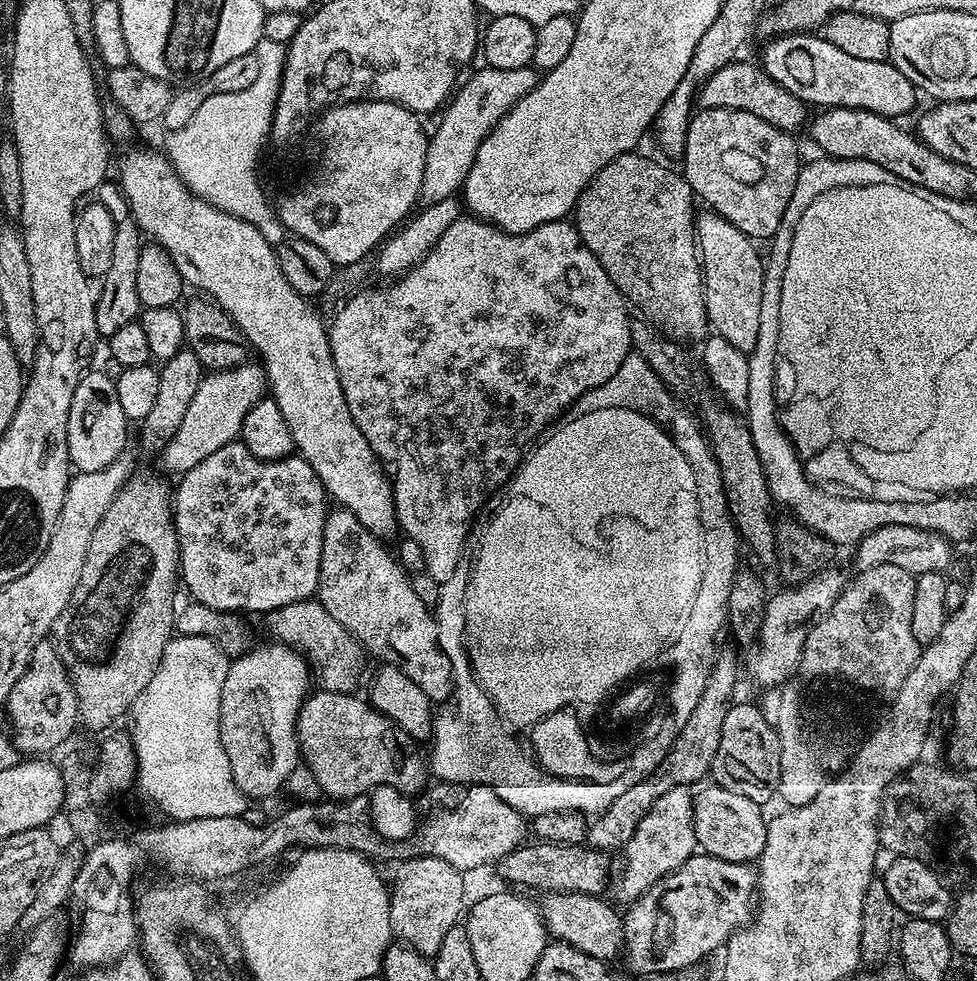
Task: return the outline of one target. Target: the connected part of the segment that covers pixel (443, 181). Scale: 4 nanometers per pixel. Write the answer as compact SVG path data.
M487 66L481 69L481 72L474 73L465 84L463 81L455 89L454 95L443 109L444 117L441 118L436 133L431 133L420 187L420 200L425 205L442 202L447 196L456 196L463 189L466 174L474 162L474 154L478 154L478 146L482 146L496 123L520 99L530 94L530 90L534 90L538 83L537 69L532 66L516 70L498 70Z

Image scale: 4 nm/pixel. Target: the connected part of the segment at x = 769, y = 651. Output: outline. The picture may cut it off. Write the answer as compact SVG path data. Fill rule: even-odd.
M836 566L819 572L806 582L781 587L781 592L774 591L767 597L761 618L759 639L751 653L752 661L746 664L746 672L752 675L752 680L760 688L772 688L775 684L783 685L792 675L797 675L802 650L812 626L838 602L842 594L846 576L836 569Z

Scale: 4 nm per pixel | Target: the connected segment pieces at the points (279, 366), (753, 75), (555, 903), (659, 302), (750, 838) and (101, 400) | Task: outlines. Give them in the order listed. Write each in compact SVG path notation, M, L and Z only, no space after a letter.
M132 148L120 160L120 180L118 179L118 187L128 199L128 209L132 211L132 219L136 225L140 227L141 233L145 237L151 238L155 243L161 244L166 250L166 254L170 254L170 258L174 258L174 266L178 266L178 274L182 274L185 285L189 289L201 288L203 295L207 297L211 303L218 305L222 310L226 310L226 314L232 316L232 321L240 327L240 333L244 335L249 345L261 356L262 367L266 377L267 387L270 389L270 399L278 402L278 407L282 409L282 415L286 418L286 426L290 426L290 434L296 443L295 451L304 457L306 462L310 462L310 466L314 466L314 474L318 474L318 478L322 482L322 486L328 491L329 497L339 507L350 510L350 514L354 514L354 518L358 518L358 522L362 522L362 526L366 526L366 530L370 530L375 536L381 538L389 538L395 532L398 532L396 522L396 503L392 497L392 482L384 467L380 463L380 459L374 454L374 450L370 446L370 442L366 442L366 438L362 434L362 430L358 430L358 426L354 422L354 418L350 414L350 406L346 406L346 398L342 394L342 386L338 382L338 372L334 366L334 358L330 354L330 342L328 341L328 330L326 320L323 320L318 313L312 309L313 301L309 297L298 294L294 290L294 286L290 286L290 282L286 282L286 278L282 275L282 268L278 266L278 258L276 257L276 249L267 236L261 234L254 226L250 226L248 222L242 222L242 218L234 218L234 214L226 214L222 210L218 210L214 206L210 206L210 202L206 202L202 198L198 198L191 192L188 187L180 181L180 175L172 169L172 163L169 162L167 155L163 151L155 152L152 148Z
M733 62L722 66L710 78L704 81L698 89L698 104L700 108L729 108L729 110L746 110L762 122L770 122L770 126L778 126L778 130L799 133L805 127L810 116L809 105L803 104L786 86L778 86L774 78L770 78L764 73L763 67L759 63L740 64Z
M562 892L545 895L540 904L540 915L548 927L548 935L553 941L569 944L590 958L615 961L624 946L624 921L621 913L615 912L599 895L590 893Z
M633 150L614 158L584 187L574 209L576 229L585 246L602 262L602 270L610 274L610 282L618 286L633 309L640 308L641 317L651 321L665 337L703 341L709 335L710 325L704 309L704 271L700 269L696 243L698 212L692 209L692 187L677 169L675 172L638 153Z
M719 786L701 787L694 796L694 834L705 853L726 862L749 864L759 861L766 846L768 820L765 809L743 794Z
M89 370L78 382L74 398L70 402L68 419L68 459L76 472L102 470L118 458L128 447L128 428L130 422L122 414L118 402L116 381L111 380L102 370Z

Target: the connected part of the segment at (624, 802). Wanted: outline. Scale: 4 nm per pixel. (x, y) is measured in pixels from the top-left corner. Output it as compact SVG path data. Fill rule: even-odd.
M721 647L716 653L716 661L712 664L708 672L706 690L702 690L702 698L698 698L698 706L694 706L690 718L686 718L686 726L678 734L678 738L670 746L669 753L666 754L662 762L658 763L656 769L642 782L636 782L630 790L625 790L614 802L610 803L608 809L600 813L589 823L587 843L595 849L604 853L612 854L616 848L623 849L625 844L634 838L634 830L638 830L638 822L666 794L666 790L674 790L674 786L696 786L703 776L707 777L712 770L714 754L718 754L718 741L722 739L722 721L726 719L728 709L734 703L732 695L736 692L736 679L742 676L742 668L736 665L735 647ZM733 648L733 649L732 649ZM736 651L736 652L735 652ZM697 783L697 784L696 784Z

